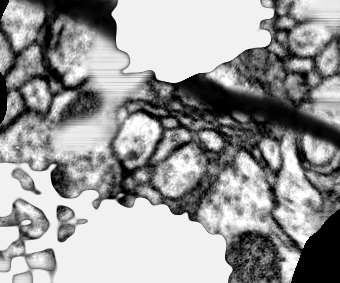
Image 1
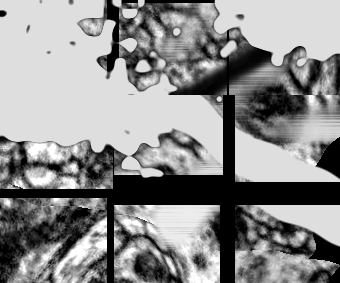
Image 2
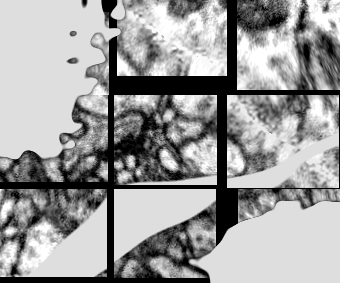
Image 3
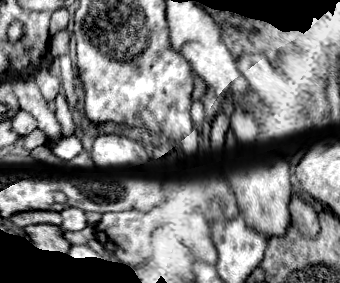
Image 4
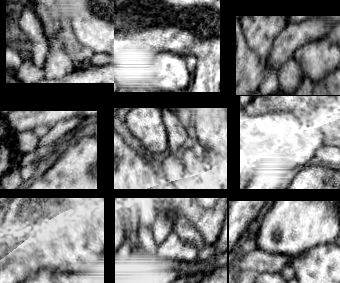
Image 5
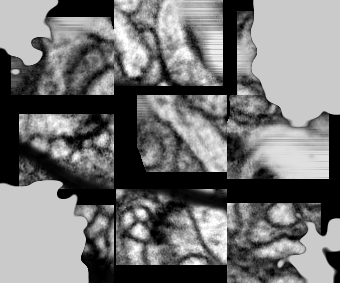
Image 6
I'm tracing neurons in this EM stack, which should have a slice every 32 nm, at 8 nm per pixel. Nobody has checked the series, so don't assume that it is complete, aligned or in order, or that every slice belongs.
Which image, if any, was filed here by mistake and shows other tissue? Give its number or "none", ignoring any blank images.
2

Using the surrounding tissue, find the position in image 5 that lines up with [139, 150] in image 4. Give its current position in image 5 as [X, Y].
[155, 149]

